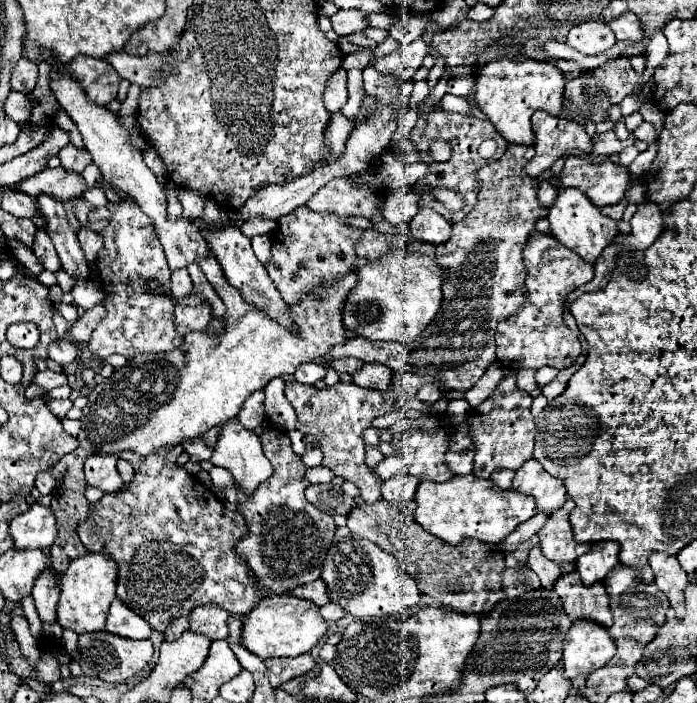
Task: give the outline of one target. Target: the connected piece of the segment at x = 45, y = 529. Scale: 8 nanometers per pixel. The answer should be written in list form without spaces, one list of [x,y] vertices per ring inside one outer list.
[[[32,503],[30,509],[10,521],[14,549],[44,549],[56,541],[56,517],[50,507]]]

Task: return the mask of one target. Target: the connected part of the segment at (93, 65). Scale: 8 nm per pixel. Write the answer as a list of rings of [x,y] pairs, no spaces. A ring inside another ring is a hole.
[[[74,57],[74,61],[70,61],[70,65],[68,65],[68,71],[84,87],[90,101],[106,107],[112,99],[116,99],[120,75],[104,59]]]

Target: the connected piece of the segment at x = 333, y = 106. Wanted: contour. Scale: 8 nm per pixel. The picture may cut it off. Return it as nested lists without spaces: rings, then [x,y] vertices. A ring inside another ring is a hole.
[[[340,67],[340,69],[336,69],[336,73],[330,75],[330,81],[326,81],[324,107],[330,113],[338,113],[344,107],[346,99],[348,99],[348,91],[346,91],[346,71]]]

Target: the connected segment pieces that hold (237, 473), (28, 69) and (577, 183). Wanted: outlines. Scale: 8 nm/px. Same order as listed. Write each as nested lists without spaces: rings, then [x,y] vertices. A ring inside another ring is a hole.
[[[230,419],[222,425],[222,433],[218,439],[218,445],[214,449],[214,455],[210,459],[216,467],[224,467],[232,473],[236,485],[244,491],[244,493],[252,493],[262,481],[266,481],[272,475],[272,465],[266,459],[266,455],[262,453],[262,445],[260,439],[250,433],[248,429],[244,429],[242,425],[238,425],[236,419]]]
[[[22,57],[12,71],[10,85],[14,91],[30,93],[30,89],[34,89],[34,85],[36,85],[36,79],[38,79],[38,63]]]
[[[612,161],[600,165],[564,165],[560,173],[560,187],[576,187],[596,207],[616,205],[624,197],[628,173]]]

